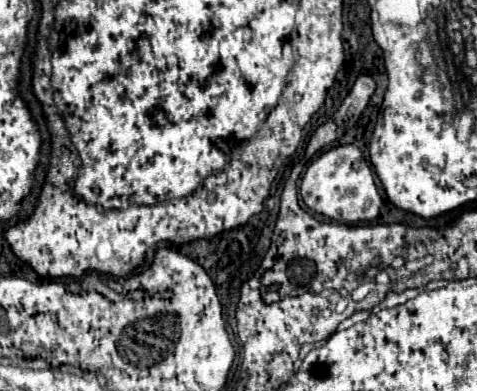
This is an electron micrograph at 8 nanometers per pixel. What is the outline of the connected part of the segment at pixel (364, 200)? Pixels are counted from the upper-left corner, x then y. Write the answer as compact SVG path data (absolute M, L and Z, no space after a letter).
M341 145L325 151L317 157L303 175L299 186L303 203L333 221L339 223L367 223L378 217L383 199L375 187L373 173L363 157L363 153L355 145Z

